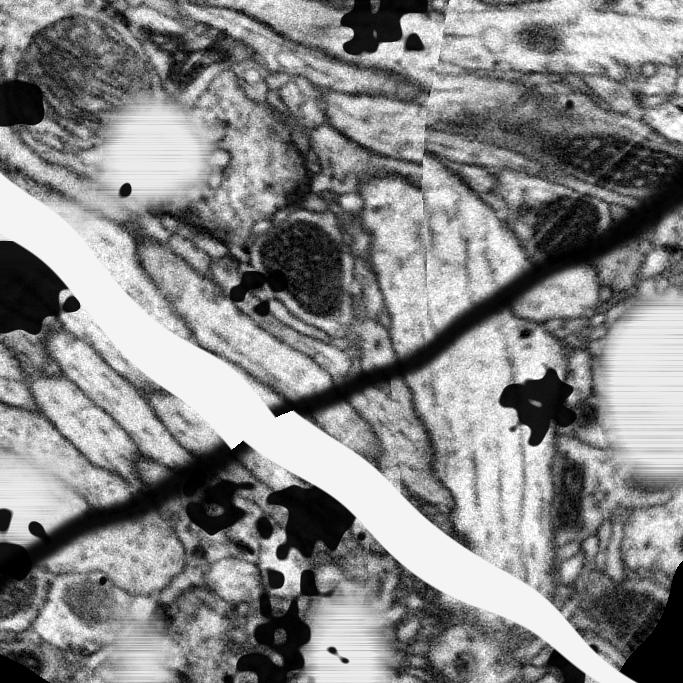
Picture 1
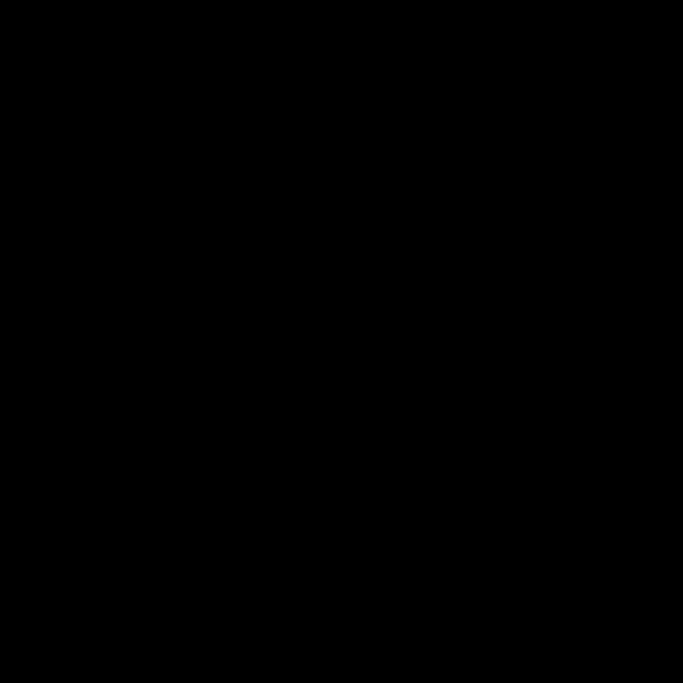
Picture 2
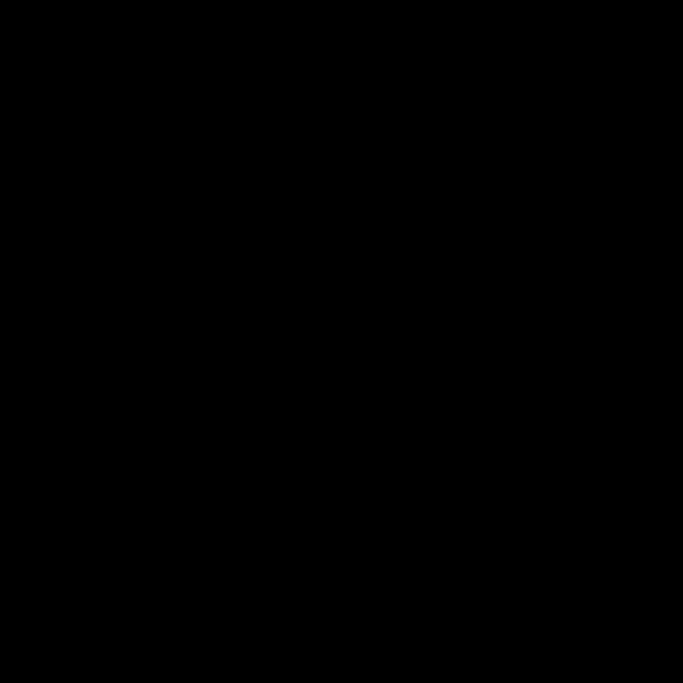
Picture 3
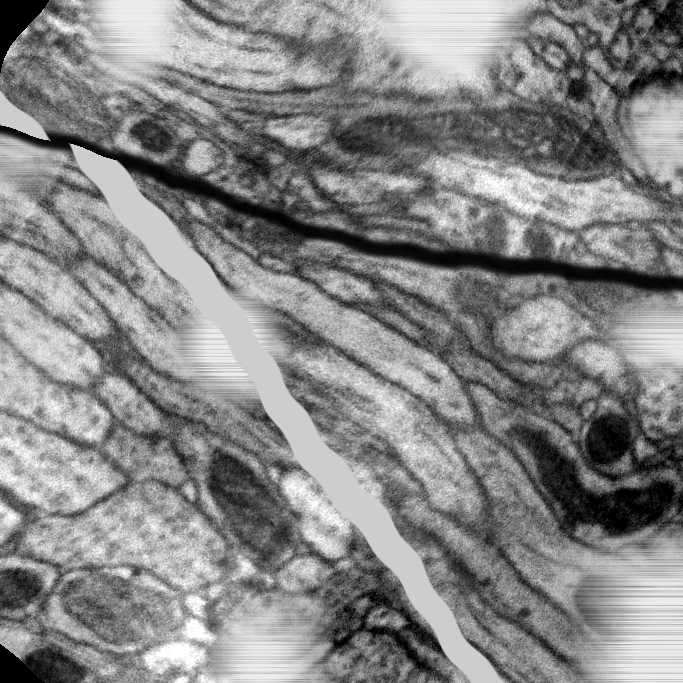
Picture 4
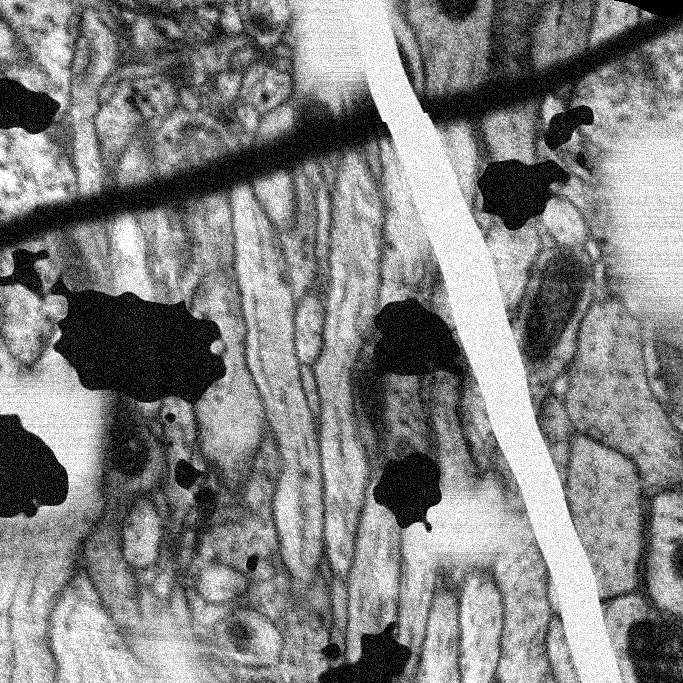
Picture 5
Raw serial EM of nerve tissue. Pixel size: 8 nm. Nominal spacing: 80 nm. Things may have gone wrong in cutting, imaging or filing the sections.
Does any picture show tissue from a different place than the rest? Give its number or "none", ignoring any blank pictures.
none

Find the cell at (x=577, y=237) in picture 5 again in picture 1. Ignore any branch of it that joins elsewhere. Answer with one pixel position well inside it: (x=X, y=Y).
(x=233, y=580)

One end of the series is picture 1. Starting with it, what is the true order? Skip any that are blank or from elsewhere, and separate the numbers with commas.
1, 4, 5

